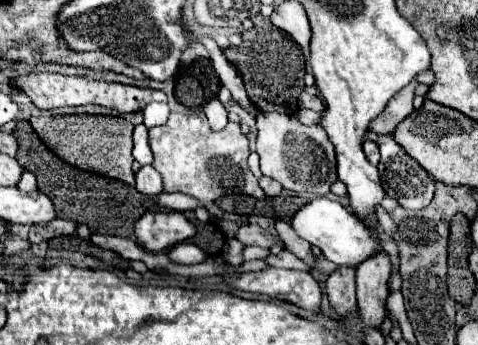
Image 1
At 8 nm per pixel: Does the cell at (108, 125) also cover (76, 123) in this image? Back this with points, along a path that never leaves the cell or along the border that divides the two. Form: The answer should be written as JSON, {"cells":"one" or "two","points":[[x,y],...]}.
{"cells":"one","points":[[92,124]]}

